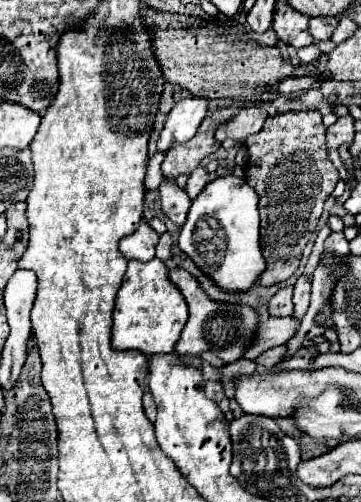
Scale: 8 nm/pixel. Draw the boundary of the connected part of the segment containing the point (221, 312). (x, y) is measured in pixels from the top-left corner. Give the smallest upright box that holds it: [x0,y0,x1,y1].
[168,267,258,363]

